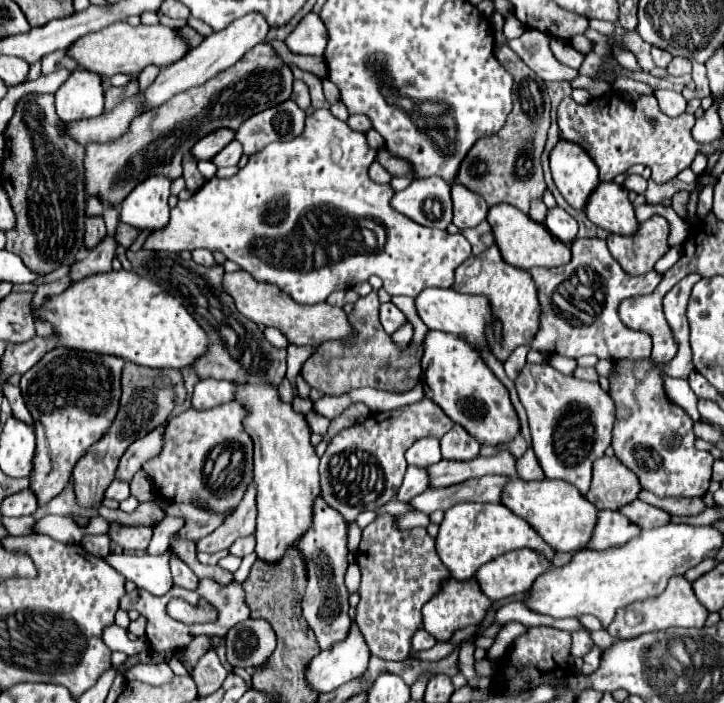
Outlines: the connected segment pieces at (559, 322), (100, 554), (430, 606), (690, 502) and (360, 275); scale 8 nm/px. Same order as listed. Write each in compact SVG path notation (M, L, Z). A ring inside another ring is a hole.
M575 238L571 242L573 258L565 266L557 268L533 268L529 270L539 292L541 318L539 332L535 334L529 346L519 346L505 360L505 372L511 380L517 378L523 364L527 362L527 352L531 348L549 354L561 354L569 358L579 358L585 354L595 354L597 358L607 358L617 362L621 358L649 358L651 356L651 338L645 332L637 332L627 328L619 316L617 306L623 298L631 298L635 294L649 294L661 282L657 272L649 272L643 276L631 276L621 270L621 264L609 254L603 238ZM563 288L565 300L569 306L559 306L553 302L553 296Z
M85 536L81 540L81 546L97 558L105 558L109 554L109 544L111 544L109 536Z
M447 578L447 582L441 582L439 592L423 606L423 628L439 642L447 642L447 638L455 630L471 624L479 624L485 618L489 606L491 606L491 600L483 594L483 590L479 590L479 584L475 578L469 578L465 582Z
M641 490L639 498L673 516L699 516L707 508L701 498L657 498L655 494L649 494L647 490Z
M315 110L311 116L307 116L305 120L305 130L303 134L299 134L297 138L289 140L289 142L273 142L269 146L265 146L265 150L259 150L257 154L253 154L253 158L249 158L249 162L231 178L211 178L207 180L195 194L193 198L189 200L179 200L179 204L171 210L171 220L169 220L169 226L165 226L165 230L155 230L147 236L143 248L149 248L149 250L167 250L167 252L181 252L181 250L195 250L195 248L207 248L211 252L219 250L223 252L229 260L237 262L243 270L247 270L255 280L259 282L267 282L267 284L275 284L279 286L285 294L289 294L295 302L299 304L319 304L319 302L325 302L329 294L333 292L339 292L339 290L349 290L353 288L355 284L359 282L365 282L369 280L371 274L377 274L381 280L383 280L383 286L385 290L393 296L393 294L405 294L405 296L411 296L415 298L421 290L425 288L451 288L453 286L453 272L455 268L465 262L469 256L471 256L471 244L469 240L465 240L465 236L459 232L459 234L449 234L447 230L429 230L429 228L423 228L421 224L415 224L411 222L409 218L405 218L403 214L399 214L397 210L391 208L391 198L395 194L395 190L391 188L391 184L377 184L369 178L367 170L369 166L375 162L375 156L377 156L377 150L371 148L367 144L367 136L363 132L355 132L349 128L347 122L335 118L329 110ZM273 200L279 200L283 204L283 216L279 222L269 222L267 218L267 210L269 210L269 204Z

